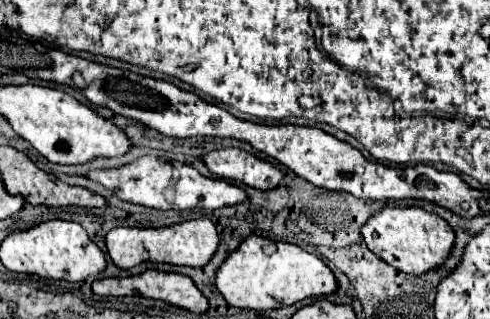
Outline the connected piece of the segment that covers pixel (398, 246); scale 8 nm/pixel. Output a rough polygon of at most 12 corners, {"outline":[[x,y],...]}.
{"outline":[[385,207],[361,227],[377,257],[411,275],[455,241],[423,207]]}

